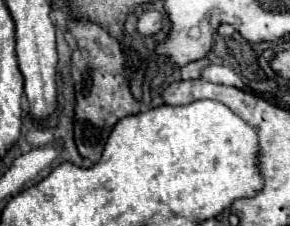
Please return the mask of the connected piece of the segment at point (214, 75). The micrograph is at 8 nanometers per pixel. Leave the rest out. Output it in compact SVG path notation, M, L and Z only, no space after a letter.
M223 65L203 67L201 69L201 79L211 81L211 83L221 83L221 85L233 85L233 87L239 87L239 89L247 89L245 83L235 75L235 71L229 69L229 67L223 67Z

